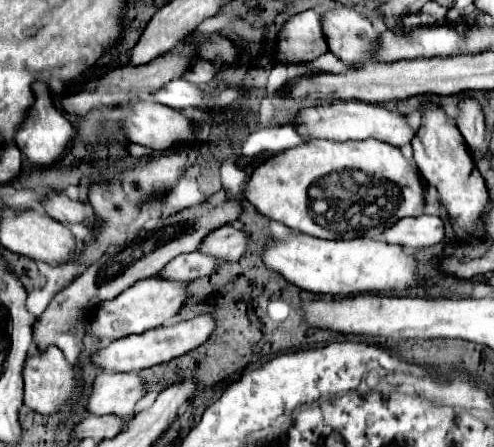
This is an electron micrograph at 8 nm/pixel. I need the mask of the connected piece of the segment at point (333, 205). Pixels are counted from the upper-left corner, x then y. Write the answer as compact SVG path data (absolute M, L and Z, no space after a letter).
M324 139L304 141L278 155L272 155L252 171L244 187L244 199L250 201L264 217L280 221L294 231L310 233L320 239L352 239L354 235L382 235L382 241L402 245L404 249L432 247L444 239L444 221L434 215L422 215L424 187L420 183L420 177L414 171L410 171L410 161L406 161L398 147L390 147L374 139L344 143Z

